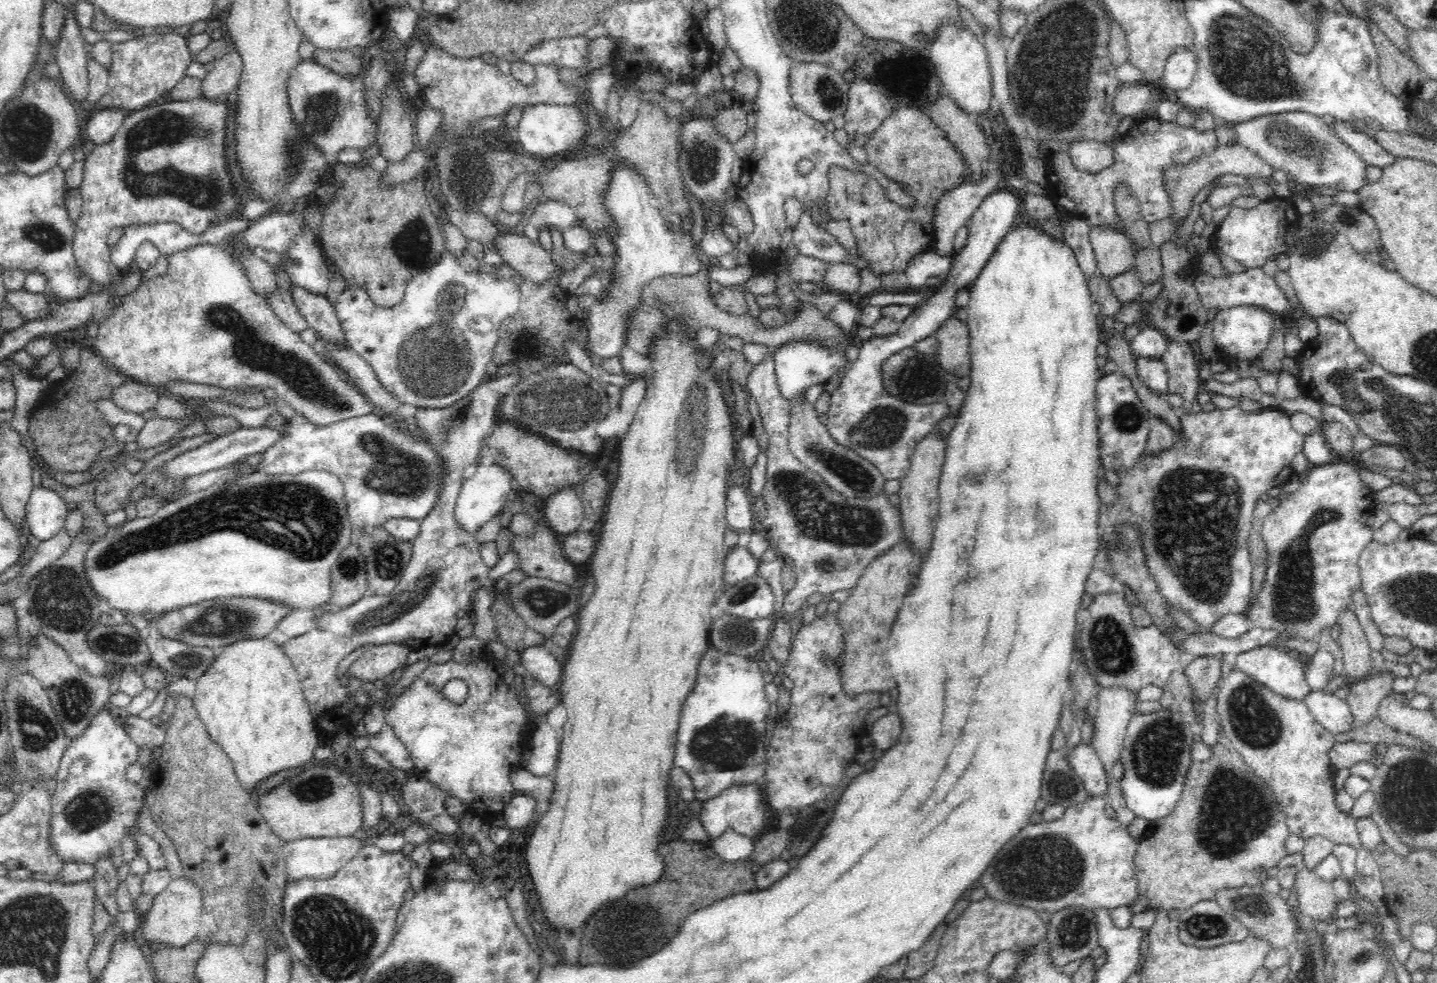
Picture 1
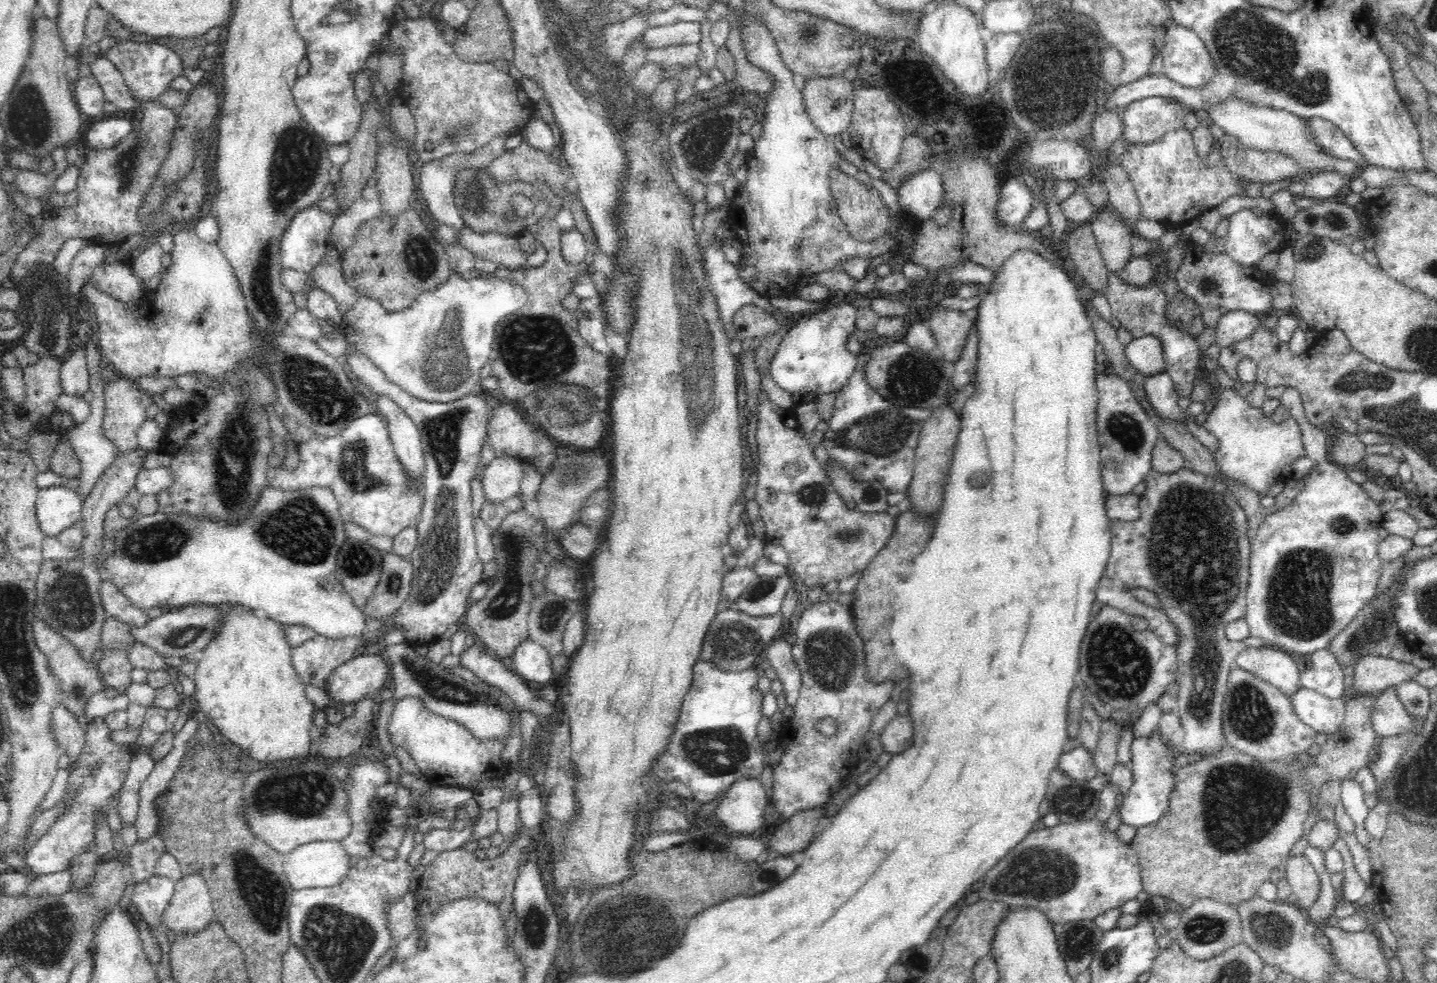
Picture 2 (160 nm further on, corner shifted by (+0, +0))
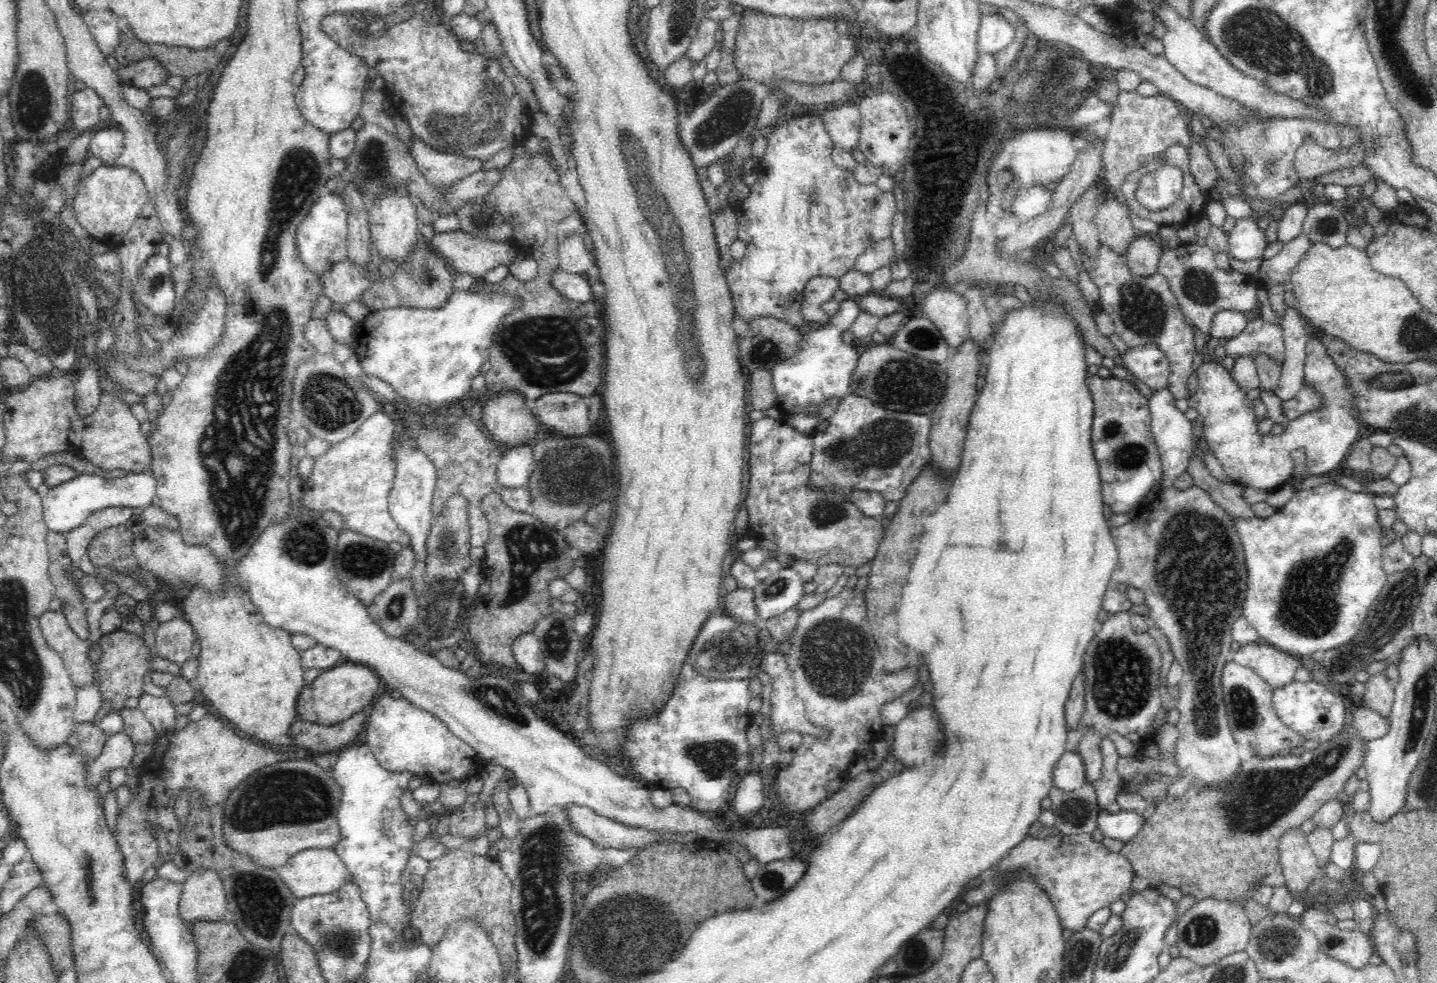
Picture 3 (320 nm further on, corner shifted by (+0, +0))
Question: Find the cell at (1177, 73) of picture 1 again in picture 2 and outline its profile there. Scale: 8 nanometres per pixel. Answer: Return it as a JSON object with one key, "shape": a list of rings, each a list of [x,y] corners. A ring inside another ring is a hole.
{"shape":[[[1176,25],[1164,36],[1162,74],[1190,88],[1209,81],[1213,60],[1194,30]]]}

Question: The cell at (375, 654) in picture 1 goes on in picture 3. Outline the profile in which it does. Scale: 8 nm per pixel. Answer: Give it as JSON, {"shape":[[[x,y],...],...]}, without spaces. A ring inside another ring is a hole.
{"shape":[[[341,662],[334,668],[322,671],[311,684],[306,684],[297,698],[298,718],[312,724],[330,726],[350,719],[365,710],[374,700],[380,686],[380,676],[365,663]]]}

